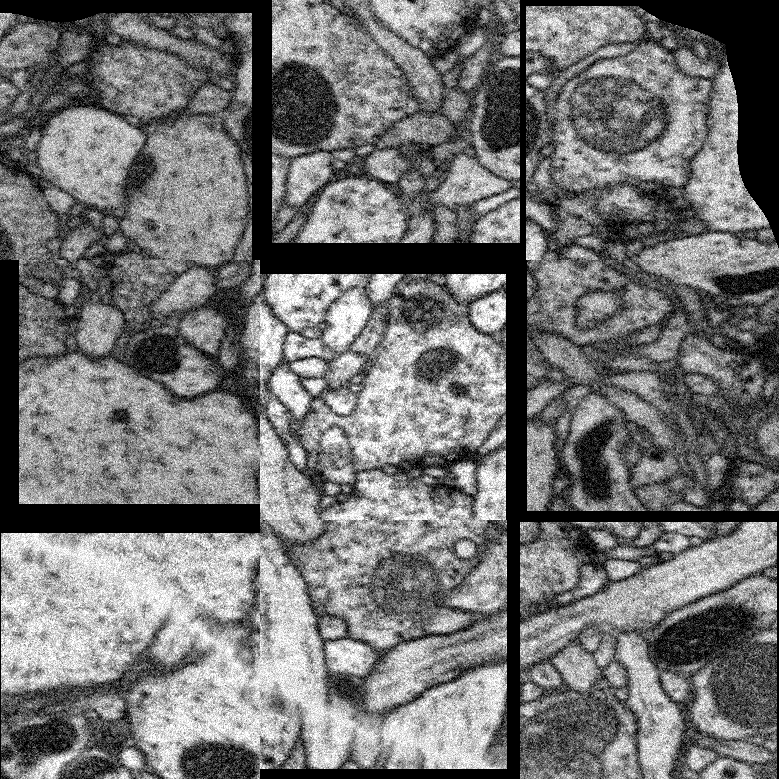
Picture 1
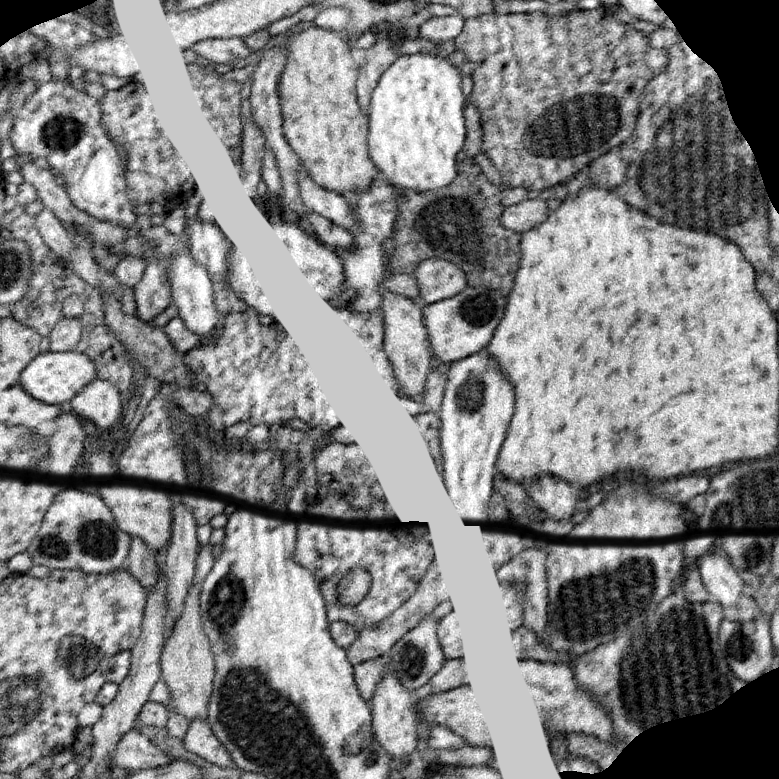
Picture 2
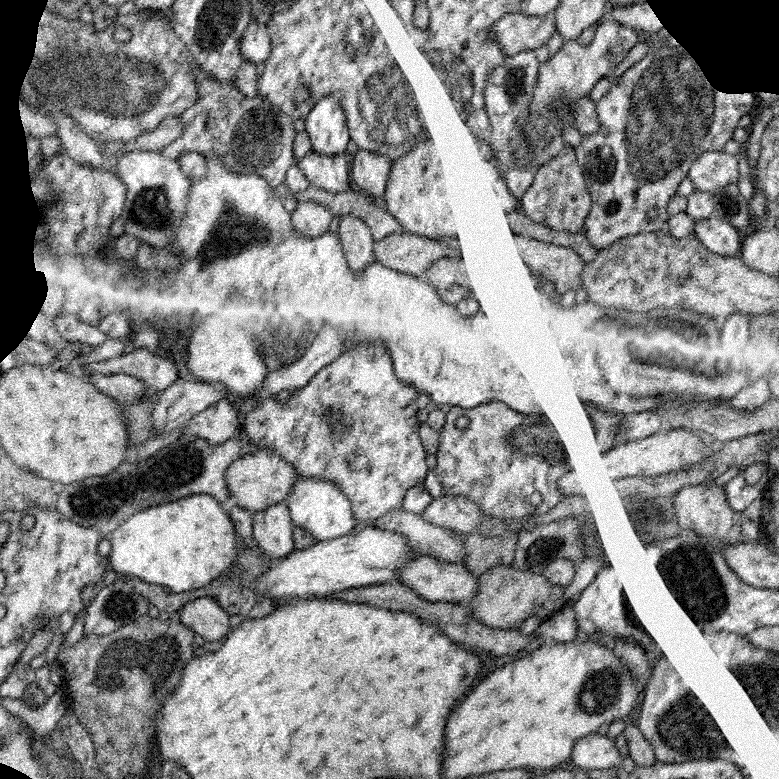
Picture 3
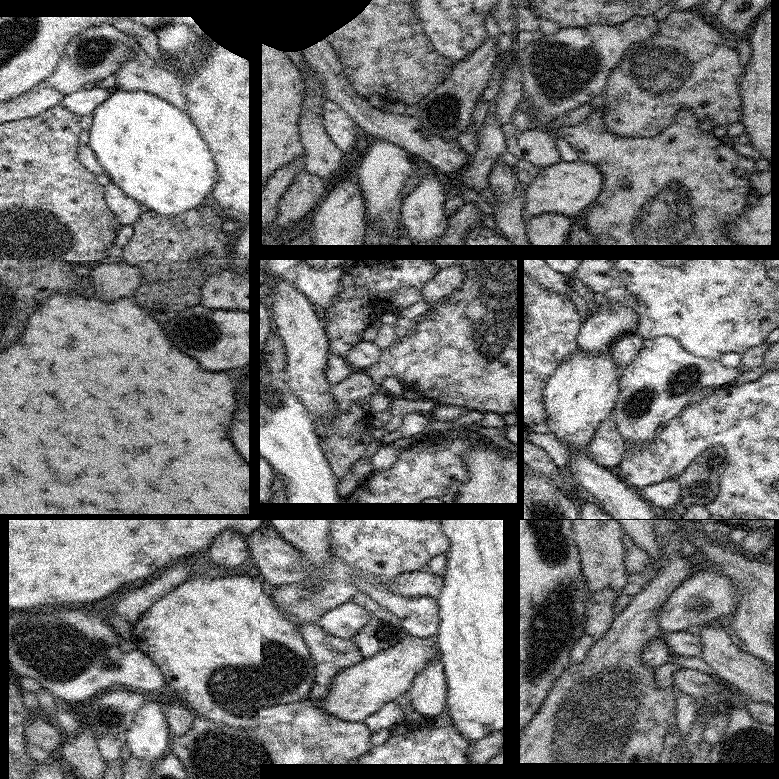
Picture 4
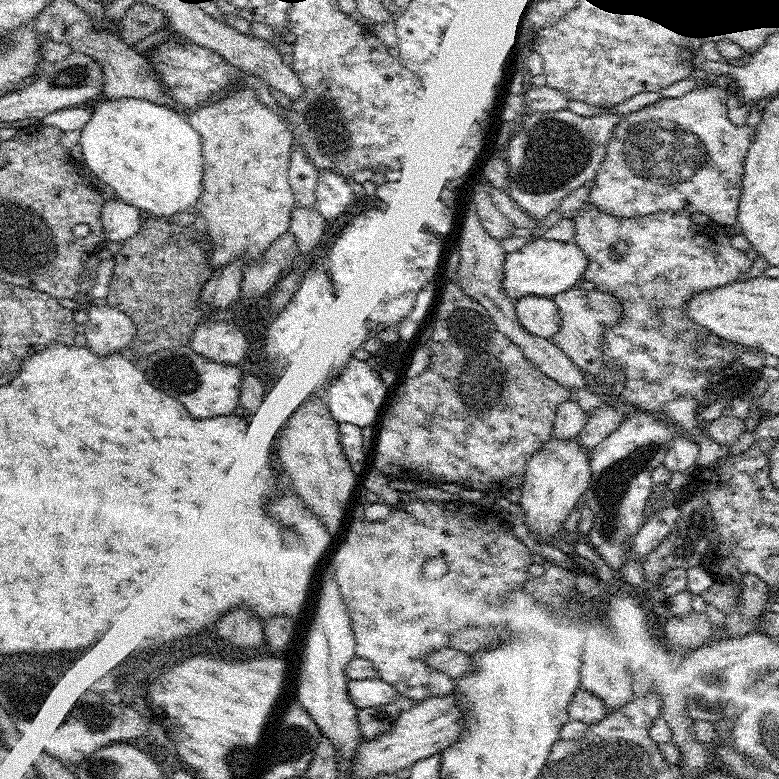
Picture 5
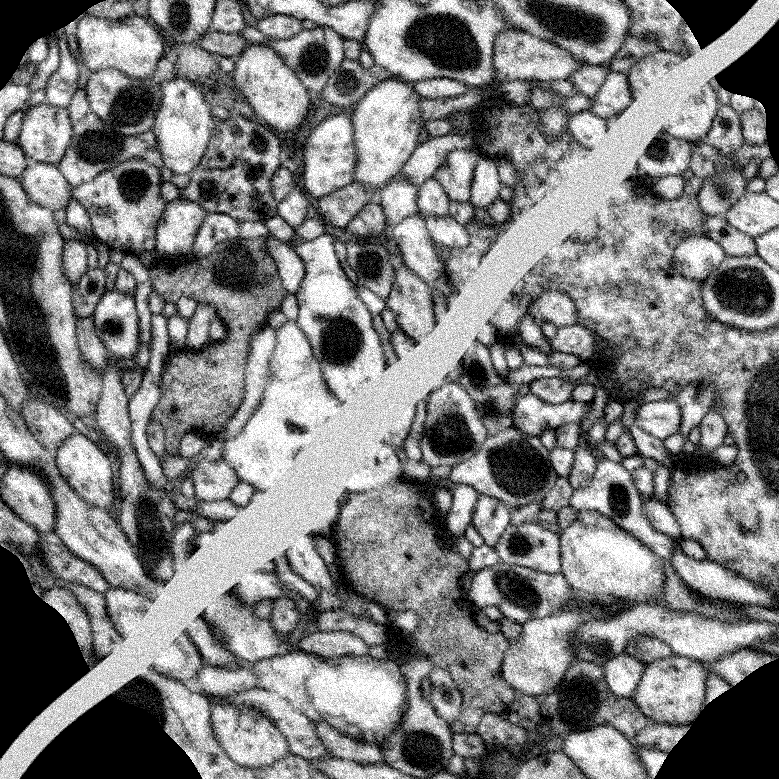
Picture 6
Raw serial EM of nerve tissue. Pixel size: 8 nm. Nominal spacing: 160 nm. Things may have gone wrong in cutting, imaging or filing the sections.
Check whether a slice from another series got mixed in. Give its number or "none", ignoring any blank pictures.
6

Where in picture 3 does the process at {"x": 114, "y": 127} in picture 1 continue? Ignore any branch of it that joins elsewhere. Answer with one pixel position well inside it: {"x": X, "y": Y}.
{"x": 185, "y": 545}

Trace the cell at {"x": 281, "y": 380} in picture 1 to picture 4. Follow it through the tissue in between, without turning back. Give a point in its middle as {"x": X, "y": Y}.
{"x": 323, "y": 287}

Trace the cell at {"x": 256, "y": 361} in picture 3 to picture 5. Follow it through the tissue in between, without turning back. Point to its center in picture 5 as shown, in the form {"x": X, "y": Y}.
{"x": 299, "y": 333}

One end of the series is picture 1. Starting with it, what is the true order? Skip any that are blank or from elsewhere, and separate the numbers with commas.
1, 5, 4, 2, 3

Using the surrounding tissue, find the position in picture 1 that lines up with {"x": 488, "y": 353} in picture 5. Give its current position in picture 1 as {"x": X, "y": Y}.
{"x": 449, "y": 339}

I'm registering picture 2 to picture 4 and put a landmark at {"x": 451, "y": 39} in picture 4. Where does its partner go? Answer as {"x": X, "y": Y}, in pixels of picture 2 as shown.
{"x": 101, "y": 184}

